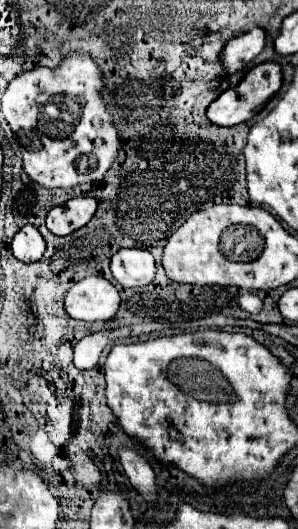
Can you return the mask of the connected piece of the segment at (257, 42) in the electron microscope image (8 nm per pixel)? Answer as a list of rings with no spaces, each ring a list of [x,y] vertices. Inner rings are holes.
[[[252,29],[248,33],[242,33],[234,39],[230,39],[224,45],[222,51],[222,63],[226,73],[236,73],[244,69],[266,45],[266,31],[264,29]]]

